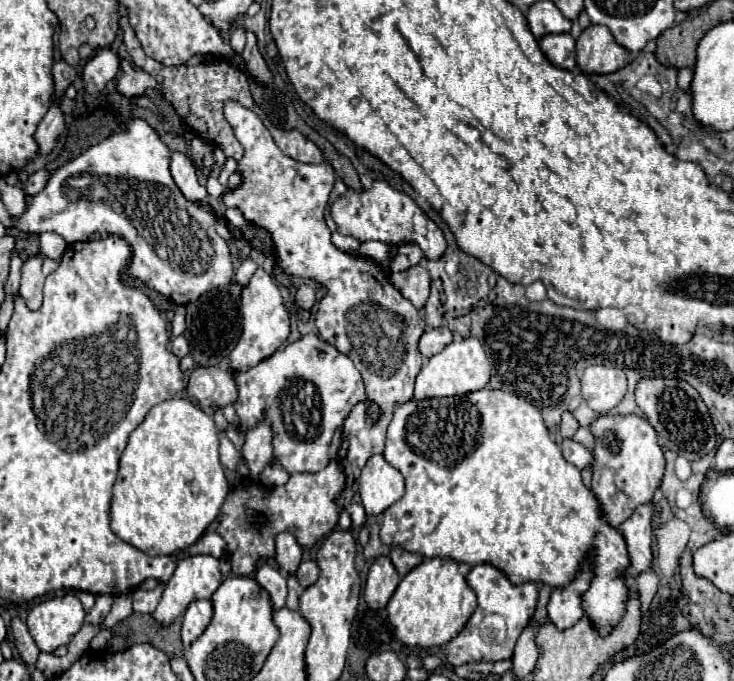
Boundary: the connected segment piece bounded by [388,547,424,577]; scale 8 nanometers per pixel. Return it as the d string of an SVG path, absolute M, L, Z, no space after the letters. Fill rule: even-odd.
M392 547L390 549L390 561L392 561L392 565L396 567L396 571L400 573L400 577L404 577L408 571L412 571L416 565L420 565L422 563L422 555L416 555L416 553L408 553L408 551L404 551L404 549L400 549L400 547Z

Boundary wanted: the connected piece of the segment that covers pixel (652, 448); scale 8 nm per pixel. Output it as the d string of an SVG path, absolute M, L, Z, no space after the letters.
M640 415L628 417L598 417L590 425L596 445L594 445L594 473L592 473L592 493L598 501L604 521L612 527L624 523L634 507L652 501L656 487L664 475L664 453L658 445L658 435L648 419Z

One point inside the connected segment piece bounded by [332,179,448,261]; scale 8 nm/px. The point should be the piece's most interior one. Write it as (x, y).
(381, 213)

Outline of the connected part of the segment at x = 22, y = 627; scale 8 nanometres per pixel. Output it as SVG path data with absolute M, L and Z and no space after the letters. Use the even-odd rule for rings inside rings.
M12 619L12 633L14 633L14 639L16 639L16 649L20 653L20 659L26 663L26 665L34 665L38 655L40 655L40 649L36 647L36 643L32 641L28 629L26 629L26 623L22 623L20 619Z

